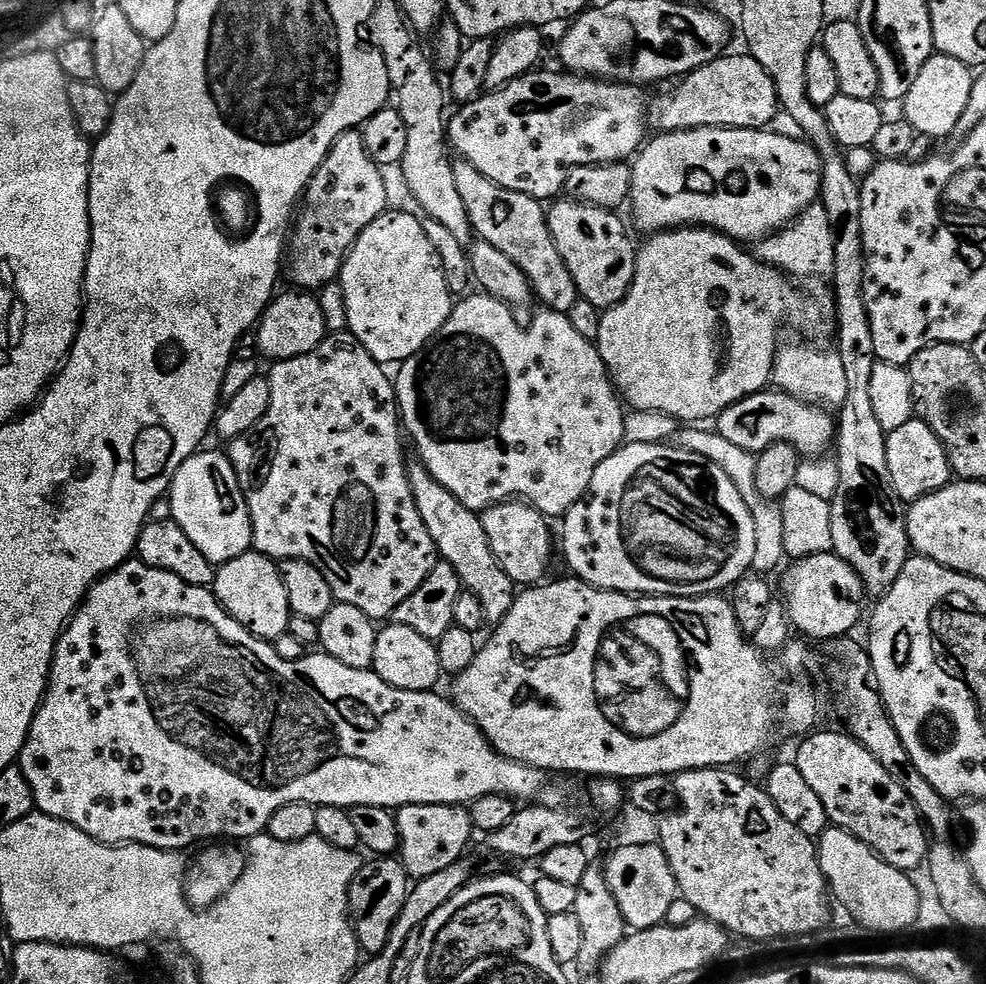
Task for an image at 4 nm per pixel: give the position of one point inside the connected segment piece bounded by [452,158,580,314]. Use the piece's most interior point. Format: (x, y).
(515, 223)

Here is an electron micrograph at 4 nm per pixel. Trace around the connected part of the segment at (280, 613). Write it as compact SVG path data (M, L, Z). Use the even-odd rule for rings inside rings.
M249 550L246 554L219 565L216 569L214 595L229 616L234 617L259 640L271 642L288 630L288 618L292 611L286 598L286 586L282 586L280 565L260 552Z

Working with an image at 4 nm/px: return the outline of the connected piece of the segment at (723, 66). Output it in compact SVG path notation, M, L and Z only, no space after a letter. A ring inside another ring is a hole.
M725 54L719 56L701 68L695 68L679 81L680 84L669 96L664 96L660 101L653 103L650 108L650 124L656 127L657 133L681 132L691 128L759 128L767 129L768 124L775 118L776 112L781 111L780 99L776 93L774 82L766 70L762 70L762 62L758 62L751 54L732 56Z

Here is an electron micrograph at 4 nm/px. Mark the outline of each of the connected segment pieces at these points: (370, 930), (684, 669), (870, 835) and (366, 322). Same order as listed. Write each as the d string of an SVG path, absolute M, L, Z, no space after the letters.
M372 858L372 861L361 863L360 869L348 887L348 907L352 921L352 933L360 943L361 953L369 957L376 956L386 946L392 933L394 922L398 922L398 914L402 914L402 906L406 906L406 898L410 887L410 877L404 865L396 858Z
M640 615L609 629L596 657L594 686L600 709L612 725L634 737L652 737L665 732L677 721L688 700L688 659L683 640L660 615Z
M813 731L799 741L794 763L826 810L829 821L866 842L887 864L912 874L928 859L929 833L912 799L886 774L878 758L853 736Z
M392 211L362 230L338 277L346 298L347 331L385 366L399 365L422 351L442 330L454 307L434 242L426 238L424 220Z

